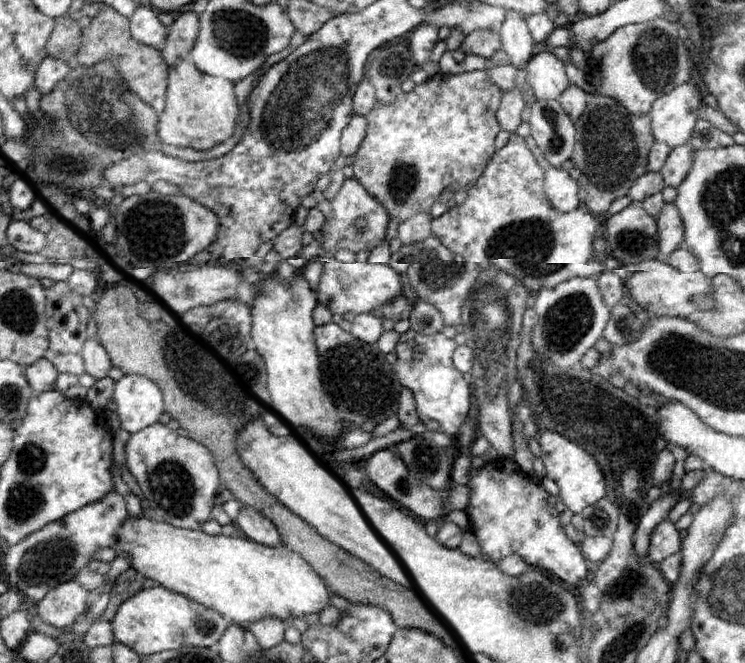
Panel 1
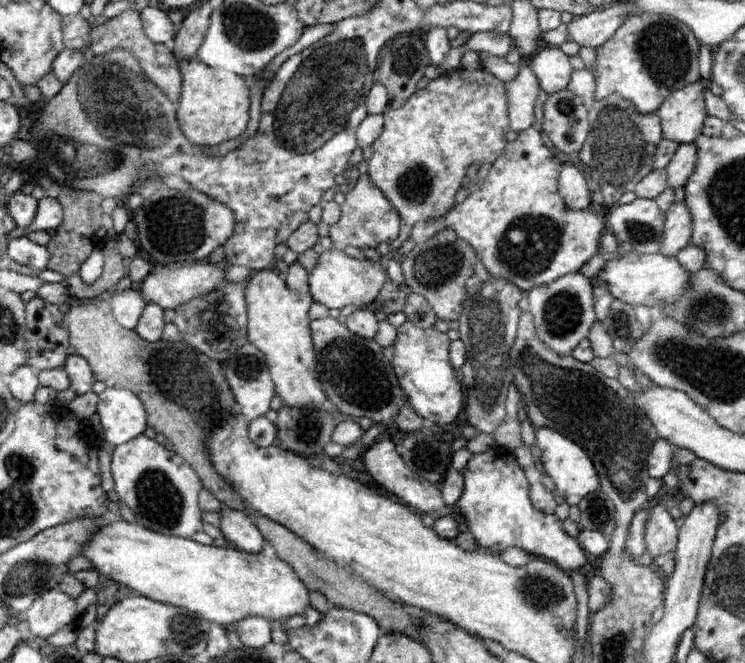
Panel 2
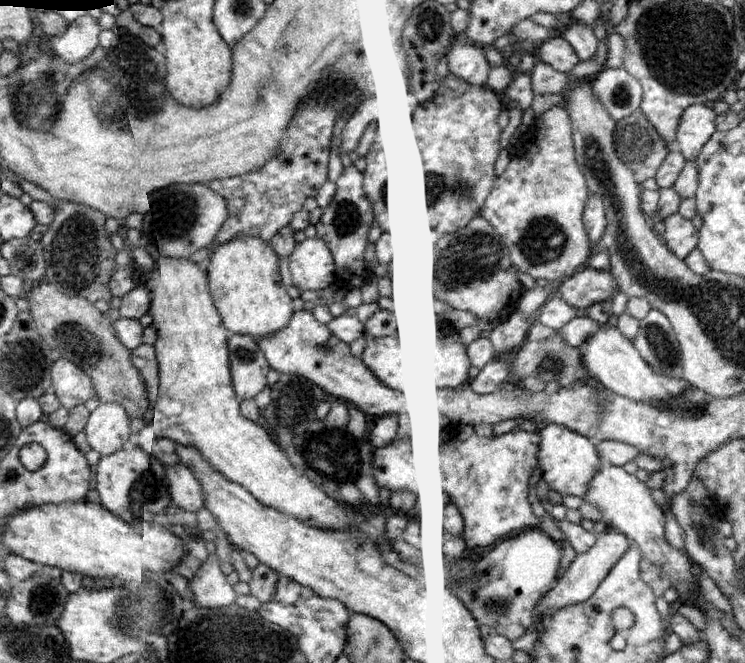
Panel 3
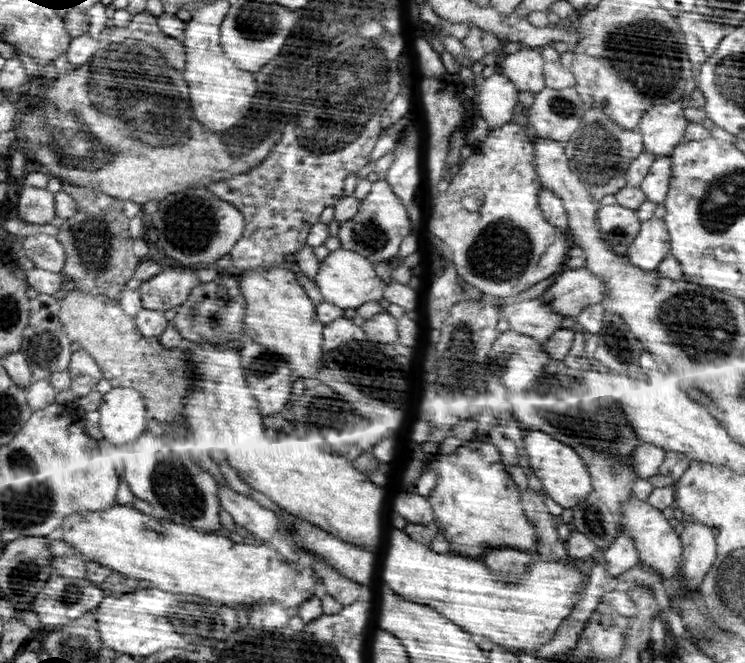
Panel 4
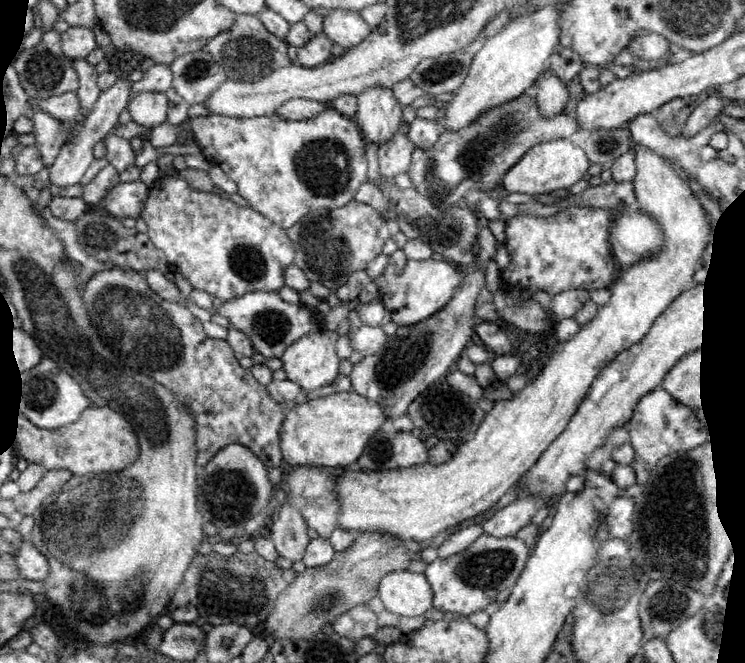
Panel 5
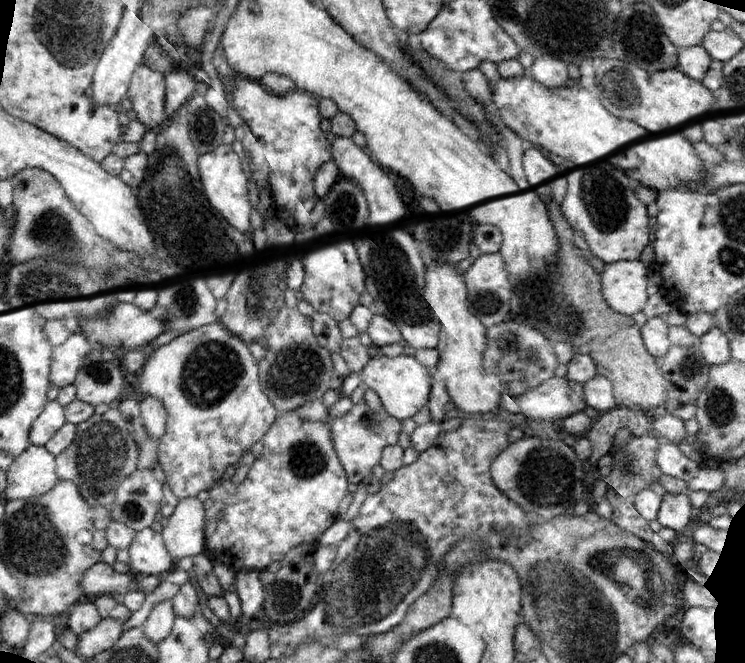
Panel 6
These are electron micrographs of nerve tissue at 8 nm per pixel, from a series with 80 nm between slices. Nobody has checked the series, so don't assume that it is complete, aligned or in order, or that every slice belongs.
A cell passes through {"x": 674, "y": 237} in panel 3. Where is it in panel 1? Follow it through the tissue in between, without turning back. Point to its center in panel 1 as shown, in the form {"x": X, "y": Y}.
{"x": 671, "y": 229}

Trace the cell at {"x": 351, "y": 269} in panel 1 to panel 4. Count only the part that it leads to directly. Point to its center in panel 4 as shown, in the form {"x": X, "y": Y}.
{"x": 347, "y": 280}

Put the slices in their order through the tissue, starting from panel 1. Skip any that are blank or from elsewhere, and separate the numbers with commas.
1, 2, 6, 4, 5, 3

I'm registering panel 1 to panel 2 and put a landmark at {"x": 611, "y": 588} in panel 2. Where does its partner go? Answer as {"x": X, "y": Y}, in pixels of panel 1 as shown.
{"x": 613, "y": 597}

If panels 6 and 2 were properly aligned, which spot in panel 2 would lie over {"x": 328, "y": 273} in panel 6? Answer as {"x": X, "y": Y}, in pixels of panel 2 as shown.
{"x": 428, "y": 364}

